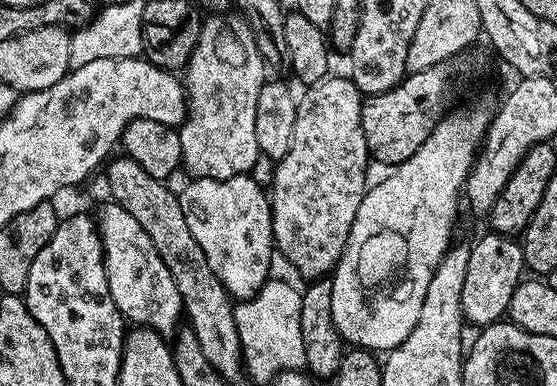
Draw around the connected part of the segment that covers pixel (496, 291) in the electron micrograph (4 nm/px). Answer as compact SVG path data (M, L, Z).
M486 234L470 244L469 270L461 289L463 318L468 324L476 323L479 329L500 322L510 312L513 293L525 278L522 242L509 235Z

